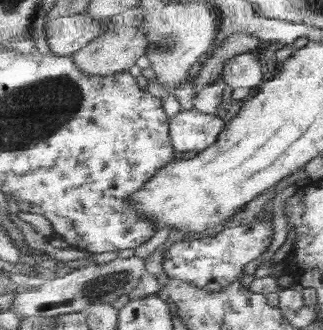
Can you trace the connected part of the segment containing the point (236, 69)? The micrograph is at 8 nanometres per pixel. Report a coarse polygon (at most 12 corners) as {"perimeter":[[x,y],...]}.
{"perimeter":[[260,55],[227,60],[223,78],[234,88],[262,84]]}

